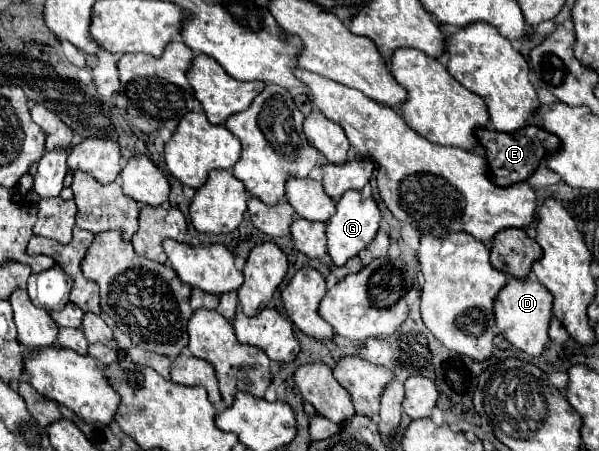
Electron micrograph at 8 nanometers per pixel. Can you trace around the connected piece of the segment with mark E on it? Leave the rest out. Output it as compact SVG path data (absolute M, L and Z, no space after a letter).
M528 125L524 129L518 129L514 133L500 133L500 131L490 131L490 135L486 137L486 129L478 129L476 137L480 141L480 145L486 149L486 161L490 167L490 177L494 177L494 183L500 187L508 187L520 181L526 181L534 169L542 163L542 159L546 159L550 153L554 153L560 145L558 137L546 133L544 129L536 127L536 125Z

